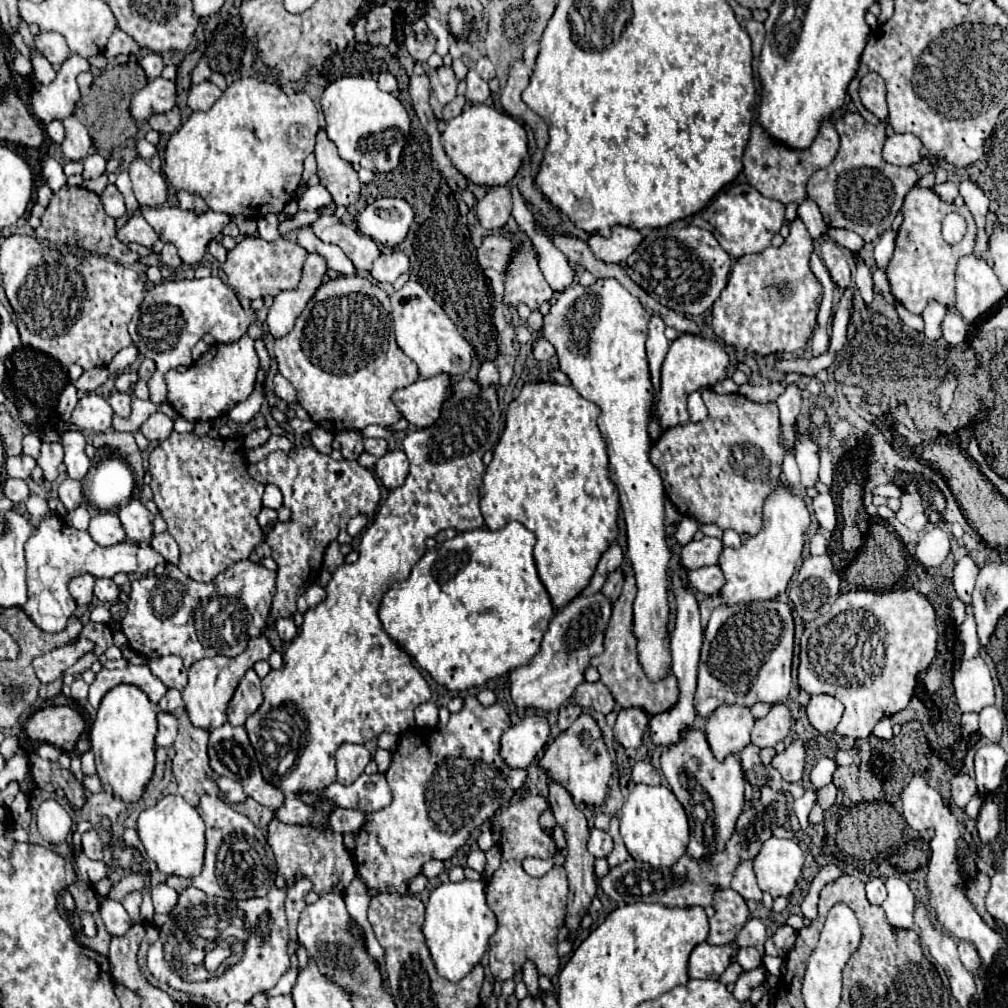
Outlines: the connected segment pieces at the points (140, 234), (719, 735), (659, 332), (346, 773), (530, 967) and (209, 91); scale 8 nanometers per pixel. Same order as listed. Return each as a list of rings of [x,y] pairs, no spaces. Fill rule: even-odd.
[[[133,215],[133,217],[127,221],[127,225],[117,231],[117,237],[119,237],[123,243],[135,241],[135,243],[141,243],[141,245],[145,245],[145,247],[151,247],[151,245],[159,239],[159,235],[155,235],[153,227],[151,227],[141,215]]]
[[[721,705],[709,717],[705,725],[707,741],[717,759],[725,759],[731,753],[741,753],[749,745],[753,729],[753,715],[749,707]]]
[[[652,316],[648,324],[647,333],[647,359],[649,359],[649,371],[651,371],[651,383],[653,383],[653,395],[659,393],[659,375],[661,375],[661,363],[665,359],[665,353],[669,350],[670,342],[665,336],[664,321],[657,316]]]
[[[343,743],[337,749],[335,759],[337,759],[337,781],[343,785],[351,785],[365,771],[367,763],[371,761],[371,753],[367,751],[365,745]]]
[[[525,961],[525,965],[523,965],[523,981],[525,981],[531,995],[539,995],[539,991],[541,991],[539,985],[537,985],[537,977],[539,977],[539,973],[535,969],[535,963]]]
[[[203,81],[199,85],[193,85],[189,89],[189,97],[187,97],[187,105],[193,111],[207,111],[217,99],[221,97],[221,89],[209,81]]]

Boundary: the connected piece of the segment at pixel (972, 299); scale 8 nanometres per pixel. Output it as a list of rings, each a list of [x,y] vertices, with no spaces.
[[[975,255],[959,259],[955,293],[955,309],[969,323],[975,323],[981,315],[989,313],[1005,297],[1005,289],[989,263]]]

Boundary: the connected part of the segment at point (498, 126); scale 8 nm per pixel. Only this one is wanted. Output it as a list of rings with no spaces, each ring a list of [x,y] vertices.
[[[465,105],[461,115],[447,121],[441,141],[451,163],[473,183],[497,187],[507,185],[517,169],[521,167],[523,157],[527,155],[527,133],[525,127],[509,117],[507,113],[497,111],[489,105]]]

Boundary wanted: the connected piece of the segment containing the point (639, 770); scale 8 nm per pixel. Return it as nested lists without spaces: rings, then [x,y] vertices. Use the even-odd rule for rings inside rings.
[[[639,761],[633,767],[631,779],[635,783],[645,783],[645,785],[659,785],[661,783],[661,775],[659,771],[649,763],[649,761]]]

